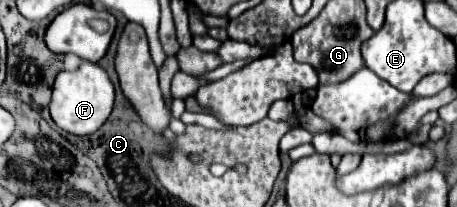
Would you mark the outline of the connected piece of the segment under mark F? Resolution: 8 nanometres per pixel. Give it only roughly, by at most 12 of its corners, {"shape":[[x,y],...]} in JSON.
{"shape":[[90,61],[60,71],[50,115],[72,135],[108,119],[114,85]]}

